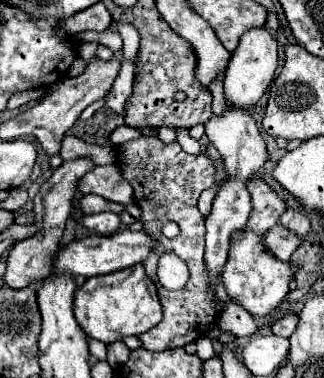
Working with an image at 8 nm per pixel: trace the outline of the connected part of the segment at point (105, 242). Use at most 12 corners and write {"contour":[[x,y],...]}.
{"contour":[[146,231],[92,235],[62,247],[56,273],[106,275],[142,263]]}

